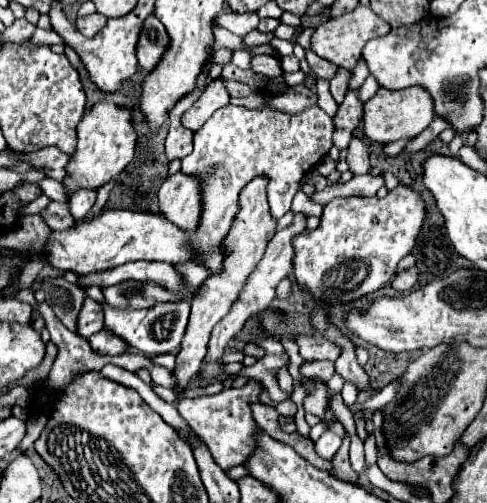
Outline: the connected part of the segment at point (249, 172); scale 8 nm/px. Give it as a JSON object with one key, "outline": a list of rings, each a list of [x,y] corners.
{"outline":[[[265,93],[265,107],[245,109],[227,105],[195,133],[195,149],[181,159],[181,173],[191,175],[201,185],[201,219],[189,235],[197,253],[211,253],[229,233],[239,211],[239,191],[255,177],[267,177],[267,201],[273,219],[283,217],[297,193],[303,175],[313,169],[331,149],[333,121],[319,107],[307,107],[299,113],[281,113],[267,103],[273,95]]]}

